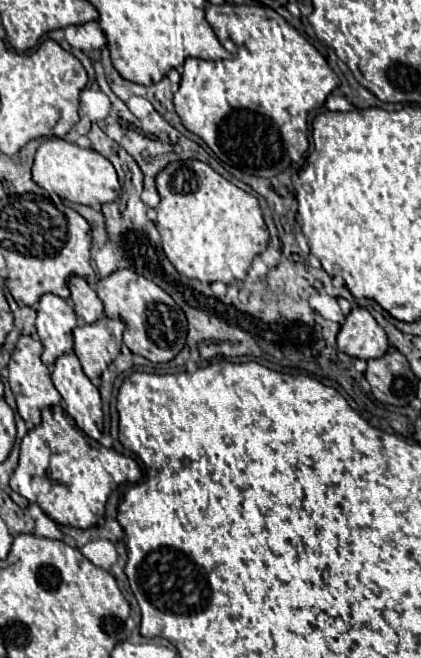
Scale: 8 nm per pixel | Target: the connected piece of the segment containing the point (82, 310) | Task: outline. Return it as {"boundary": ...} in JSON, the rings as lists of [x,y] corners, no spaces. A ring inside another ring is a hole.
{"boundary":[[[71,277],[69,289],[71,289],[73,307],[75,307],[75,313],[79,319],[83,319],[85,323],[95,323],[97,319],[103,317],[101,299],[97,297],[95,289],[91,289],[87,285],[87,281],[83,277]]]}

